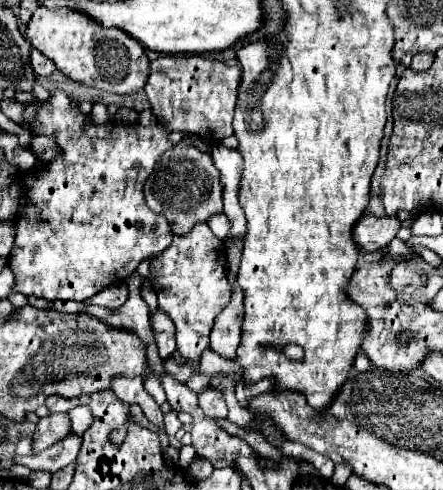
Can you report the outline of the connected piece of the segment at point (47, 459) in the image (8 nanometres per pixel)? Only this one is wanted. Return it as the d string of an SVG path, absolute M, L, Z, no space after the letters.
M66 435L66 439L54 443L52 447L36 453L36 455L28 455L28 457L16 457L16 461L20 465L26 465L28 469L36 471L36 469L44 469L44 471L58 471L70 463L76 461L78 457L78 451L80 451L80 445L82 445L82 439L80 435Z

